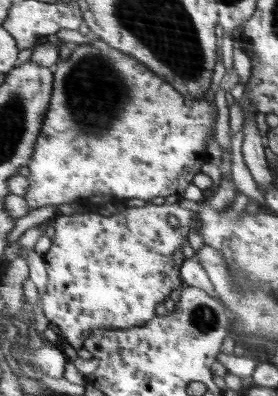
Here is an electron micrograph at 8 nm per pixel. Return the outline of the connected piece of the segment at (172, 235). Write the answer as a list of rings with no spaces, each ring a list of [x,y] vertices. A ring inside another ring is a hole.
[[[147,202],[140,208],[128,208],[124,214],[102,216],[94,214],[63,215],[54,218],[55,237],[51,249],[43,256],[48,265],[49,292],[41,296],[44,313],[75,349],[86,347],[86,338],[96,329],[128,329],[144,326],[157,317],[156,308],[174,292],[185,287],[183,266],[187,262],[184,244],[198,228],[200,218],[194,210],[182,208],[179,202],[158,205]],[[170,216],[179,219],[179,227],[170,224]]]

